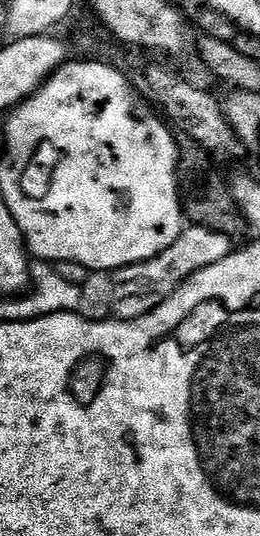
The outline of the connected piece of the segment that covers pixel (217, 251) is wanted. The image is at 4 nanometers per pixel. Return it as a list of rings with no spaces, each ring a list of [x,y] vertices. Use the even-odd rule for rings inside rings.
[[[195,225],[185,226],[183,233],[158,257],[141,263],[131,263],[115,272],[116,288],[114,289],[113,316],[117,319],[137,319],[158,306],[163,299],[169,299],[194,273],[210,265],[218,265],[226,256],[232,254],[234,244],[222,233]]]

